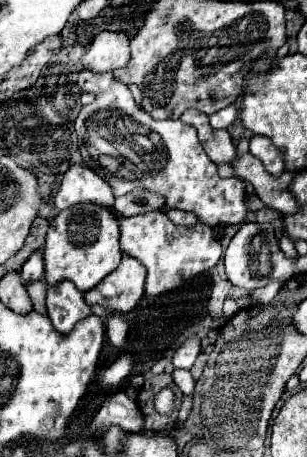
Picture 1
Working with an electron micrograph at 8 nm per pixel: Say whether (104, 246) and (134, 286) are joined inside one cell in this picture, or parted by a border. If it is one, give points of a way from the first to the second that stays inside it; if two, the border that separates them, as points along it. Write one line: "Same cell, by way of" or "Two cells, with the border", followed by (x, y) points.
Two cells, with the border (84, 294), (92, 290), (92, 288), (97, 287), (97, 285), (101, 283), (103, 279), (106, 279), (106, 276), (109, 276), (120, 265), (123, 256)

